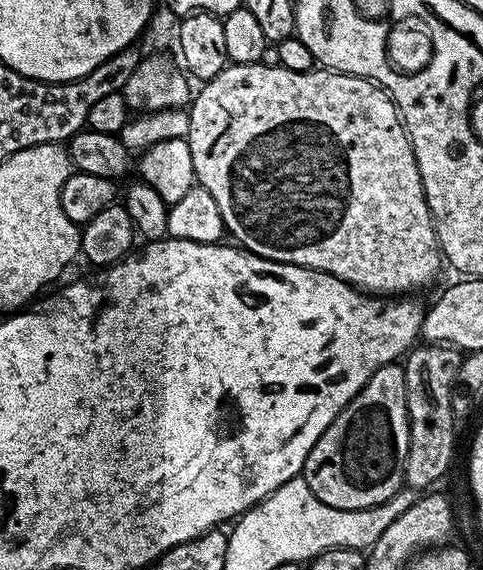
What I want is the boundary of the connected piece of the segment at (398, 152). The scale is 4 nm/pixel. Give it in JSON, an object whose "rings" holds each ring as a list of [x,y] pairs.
{"rings":[[[260,61],[231,63],[221,73],[217,73],[217,77],[206,80],[200,87],[203,88],[194,92],[189,104],[191,120],[186,138],[189,153],[193,153],[195,178],[198,186],[208,190],[214,201],[217,201],[226,230],[242,250],[271,259],[274,263],[292,263],[329,273],[364,293],[378,293],[383,297],[415,293],[418,287],[427,287],[438,277],[441,248],[435,236],[435,223],[431,220],[431,210],[411,148],[411,139],[391,96],[378,83],[362,79],[360,75],[343,75],[340,71],[330,69],[294,71],[278,65],[270,67],[267,61]]]}

